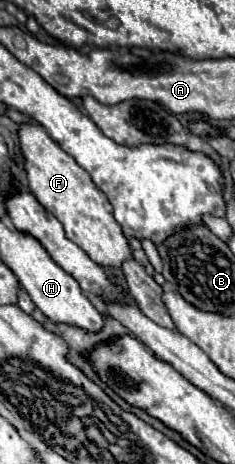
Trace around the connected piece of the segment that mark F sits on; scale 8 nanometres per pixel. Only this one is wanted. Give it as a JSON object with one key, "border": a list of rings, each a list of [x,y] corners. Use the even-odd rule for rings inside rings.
{"border":[[[21,124],[19,130],[21,150],[25,156],[25,172],[29,188],[39,204],[45,206],[65,228],[65,236],[83,248],[93,262],[103,268],[121,268],[125,260],[133,258],[131,246],[123,236],[121,226],[113,218],[113,208],[107,196],[95,186],[89,172],[83,170],[73,156],[61,150],[61,146],[45,132],[43,126]]]}

